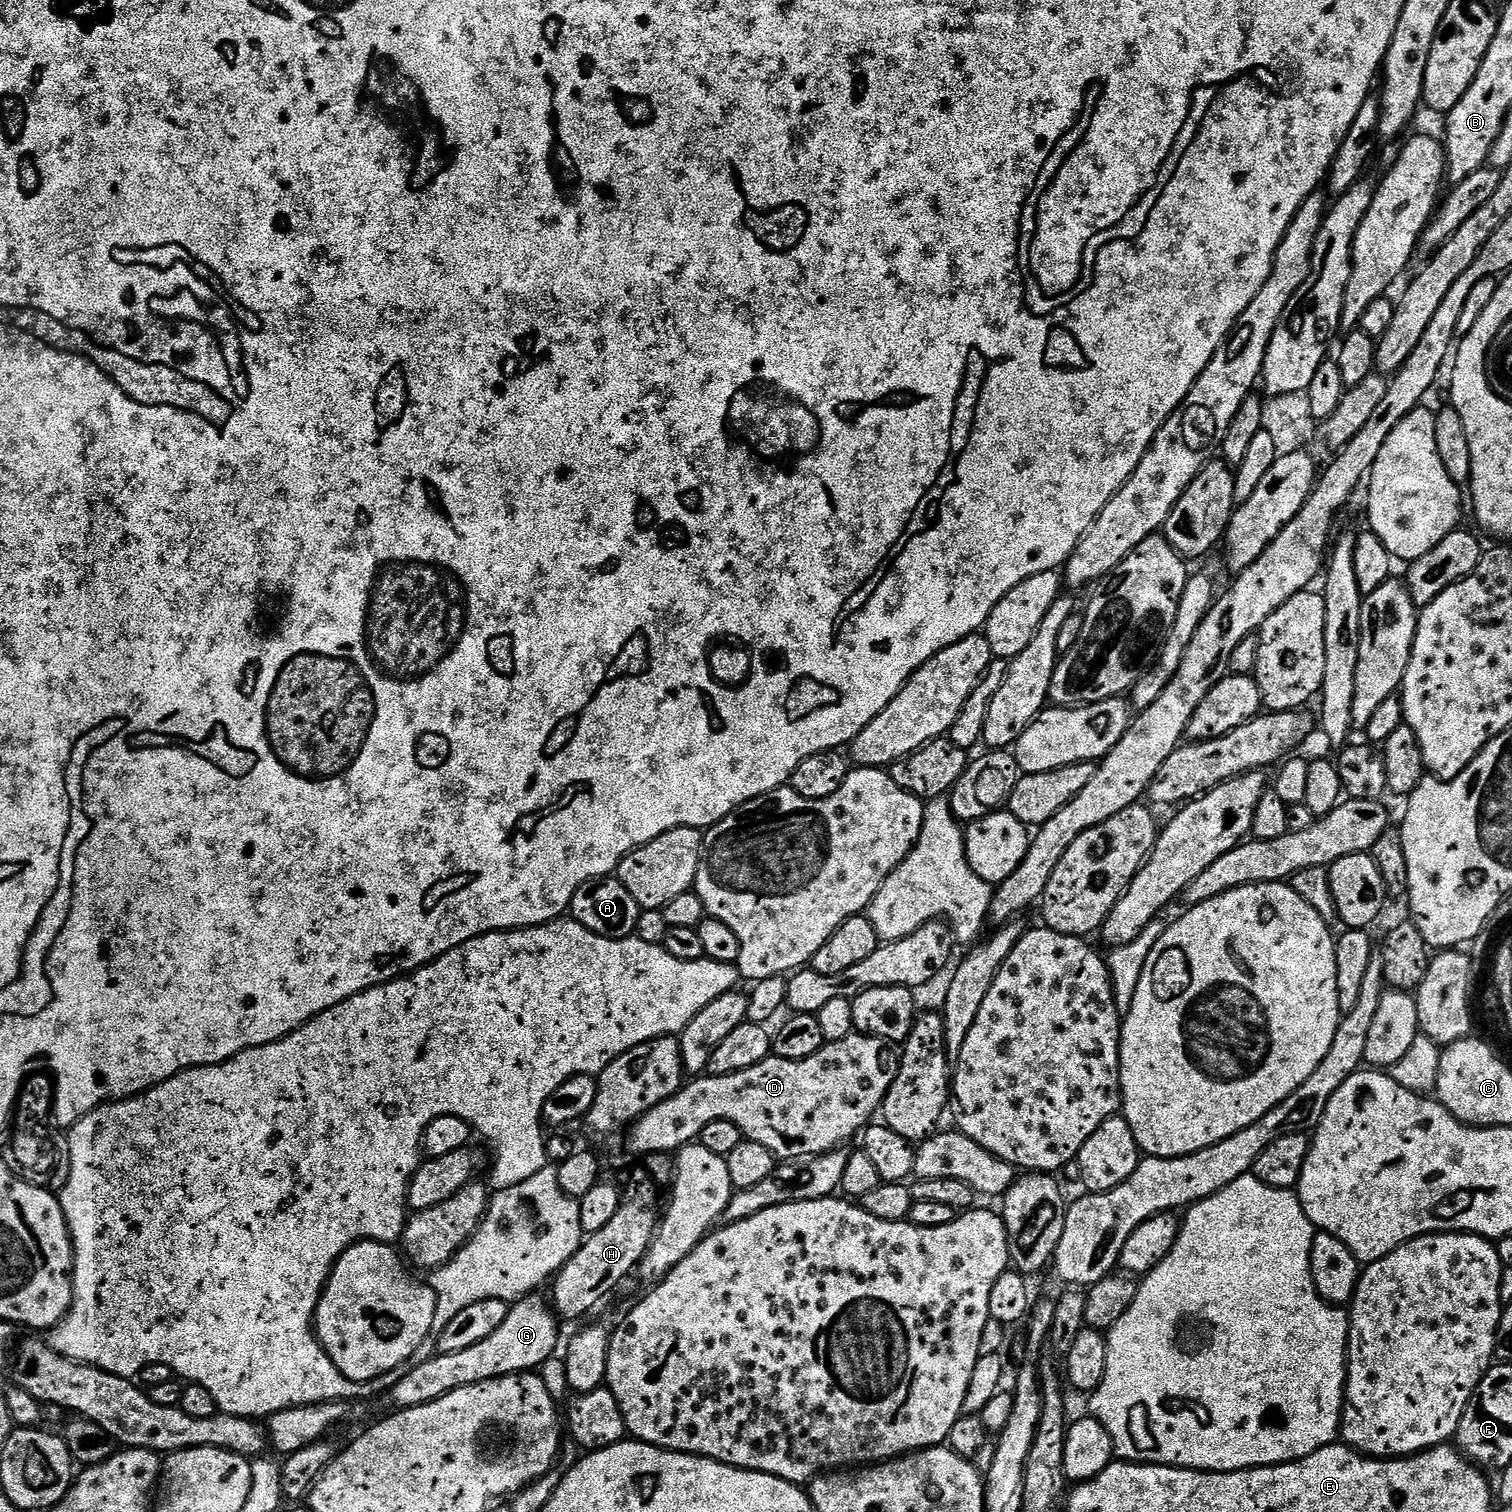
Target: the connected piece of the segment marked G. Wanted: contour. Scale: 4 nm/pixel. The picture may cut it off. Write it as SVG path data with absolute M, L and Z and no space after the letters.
M529 1294L515 1301L498 1330L494 1330L494 1334L490 1334L488 1338L482 1338L482 1342L470 1346L470 1350L458 1350L458 1354L449 1356L432 1354L429 1360L422 1361L417 1368L409 1367L403 1373L405 1376L392 1388L395 1407L403 1410L422 1406L445 1396L447 1392L465 1388L468 1384L486 1382L499 1376L528 1374L539 1369L557 1351L556 1339L560 1332L556 1329L558 1317L549 1301L536 1295L540 1294Z

